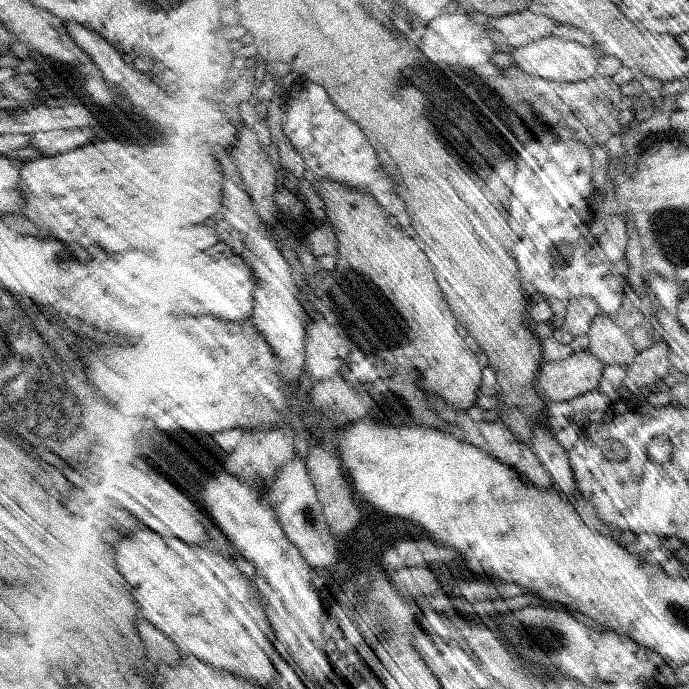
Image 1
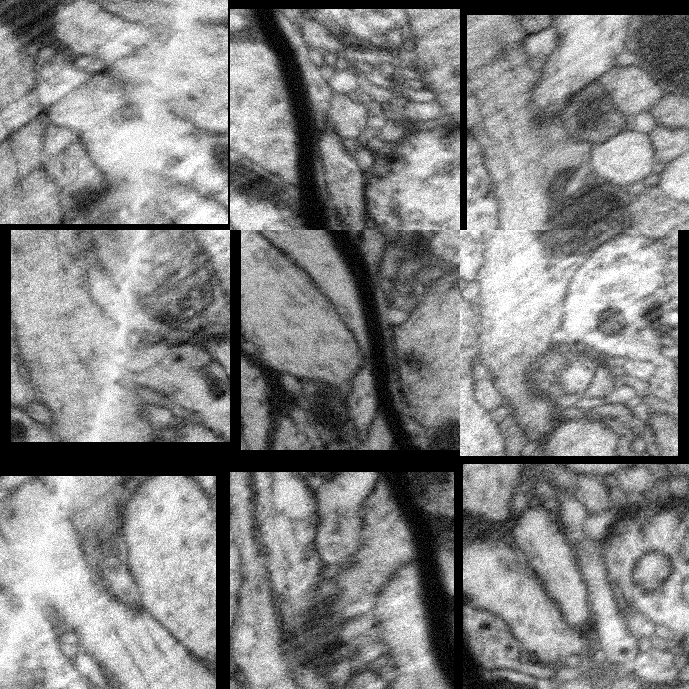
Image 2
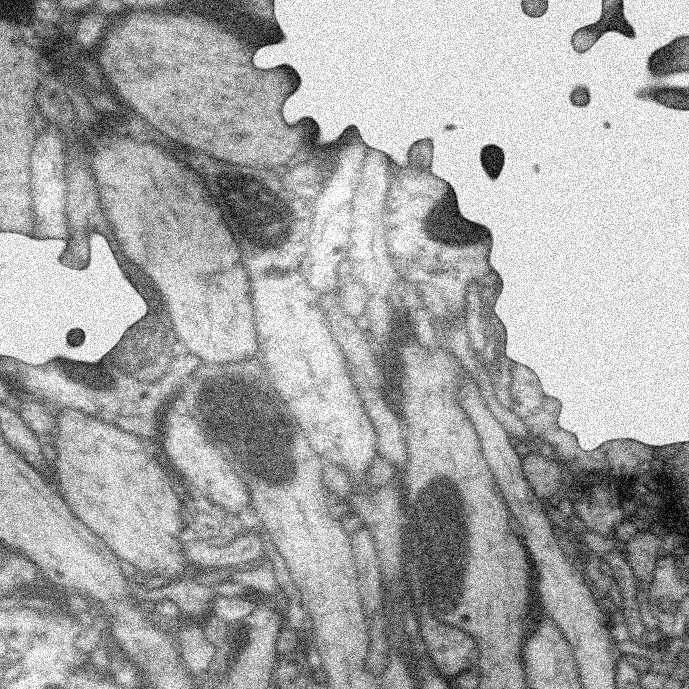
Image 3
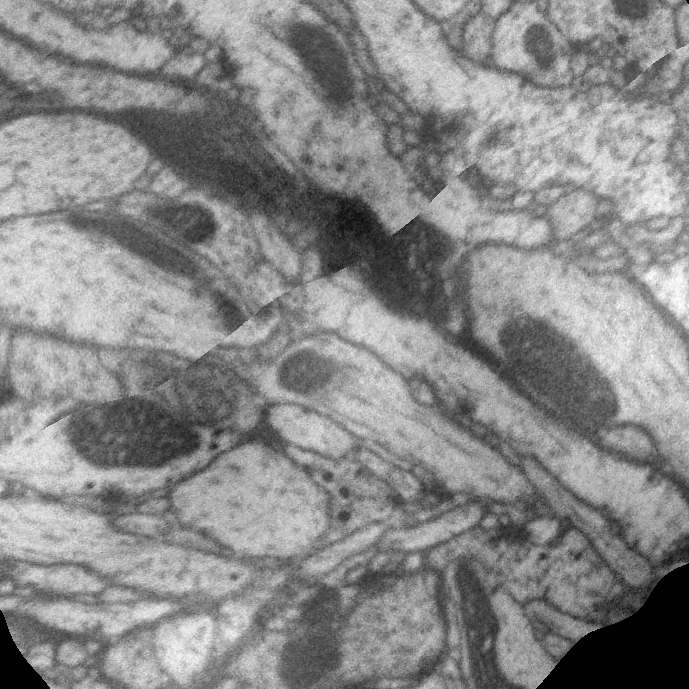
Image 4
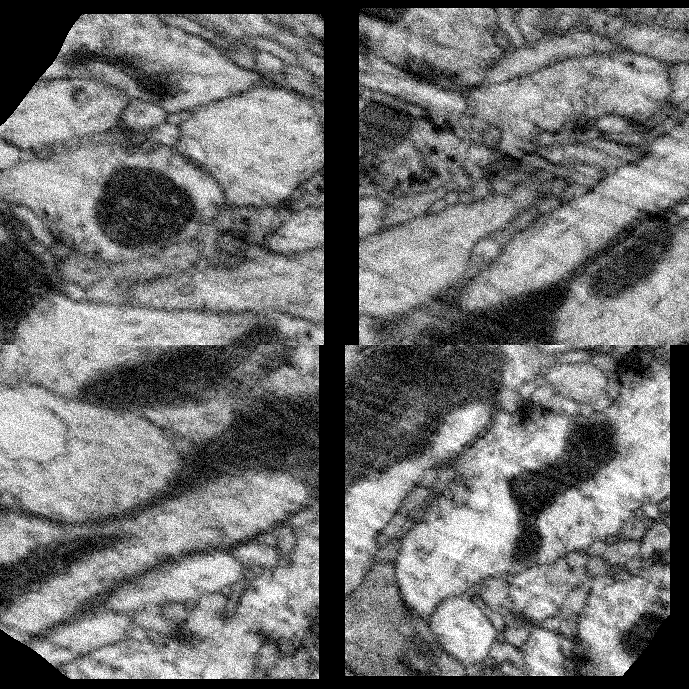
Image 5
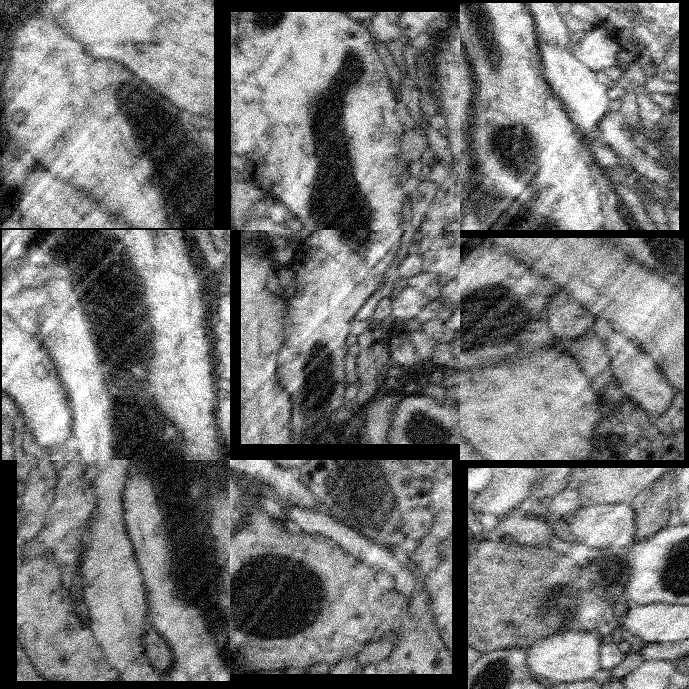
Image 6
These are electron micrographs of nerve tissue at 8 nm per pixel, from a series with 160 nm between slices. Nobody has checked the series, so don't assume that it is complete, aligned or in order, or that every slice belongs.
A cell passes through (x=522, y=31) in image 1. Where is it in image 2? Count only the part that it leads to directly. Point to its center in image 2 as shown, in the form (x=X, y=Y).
(x=671, y=143)

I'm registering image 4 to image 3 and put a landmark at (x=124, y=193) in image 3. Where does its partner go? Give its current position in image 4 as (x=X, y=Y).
(x=56, y=286)

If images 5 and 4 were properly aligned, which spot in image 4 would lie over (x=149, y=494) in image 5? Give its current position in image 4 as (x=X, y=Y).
(x=105, y=132)

